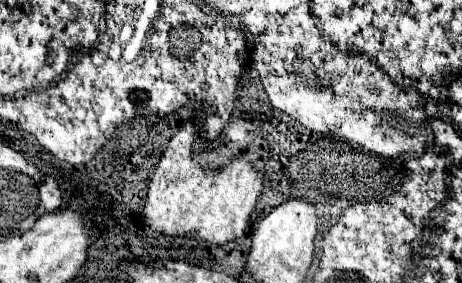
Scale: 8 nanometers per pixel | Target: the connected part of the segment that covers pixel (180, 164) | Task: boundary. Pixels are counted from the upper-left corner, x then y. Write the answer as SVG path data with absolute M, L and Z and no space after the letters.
M187 122L169 140L149 182L143 220L151 230L167 236L189 236L223 246L245 234L249 216L263 190L263 176L245 158L237 158L221 170L203 170L193 162L193 136L195 126Z

